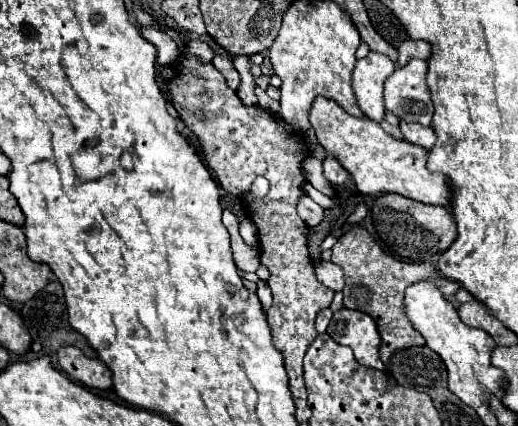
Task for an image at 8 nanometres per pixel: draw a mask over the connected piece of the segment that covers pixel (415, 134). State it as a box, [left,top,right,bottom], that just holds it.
[400,121,436,151]

